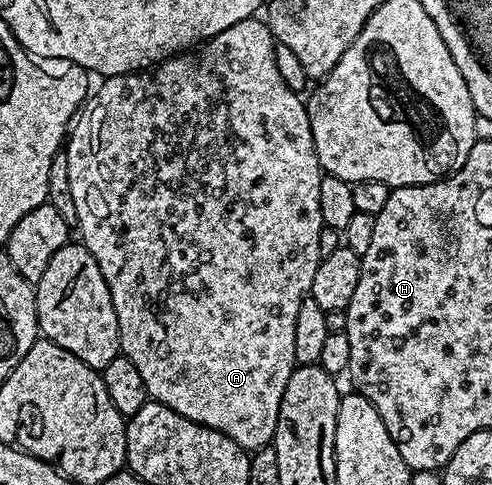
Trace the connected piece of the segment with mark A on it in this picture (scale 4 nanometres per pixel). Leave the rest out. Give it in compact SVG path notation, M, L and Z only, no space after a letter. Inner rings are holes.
M256 16L243 19L239 23L235 23L235 27L227 27L227 31L219 31L219 35L210 37L208 41L202 41L200 45L168 57L166 61L162 61L148 69L131 73L120 73L114 77L104 78L100 82L102 85L98 89L96 86L87 108L76 118L75 124L68 134L67 144L63 149L67 157L71 196L75 203L75 215L77 216L75 225L77 229L81 228L79 241L87 251L91 251L91 255L95 255L95 263L99 263L99 271L103 271L103 279L107 279L107 287L111 291L111 303L115 303L115 315L117 316L119 339L121 340L121 353L127 359L131 359L131 363L135 363L139 375L143 375L143 387L146 394L152 400L159 402L161 405L166 405L171 411L191 419L203 427L211 427L215 431L227 435L232 441L239 443L241 449L246 451L266 448L272 442L275 435L275 427L279 419L279 403L283 403L283 391L287 391L287 379L291 379L293 370L298 366L295 359L295 318L299 316L299 303L303 303L306 297L309 296L311 279L315 279L315 271L322 259L319 255L319 231L323 227L321 224L321 212L319 211L319 183L323 176L323 170L317 158L315 143L311 135L309 110L306 102L299 96L299 93L292 90L284 82L283 76L279 73L278 67L276 67L276 44L273 39L273 33L264 20L257 20Z

